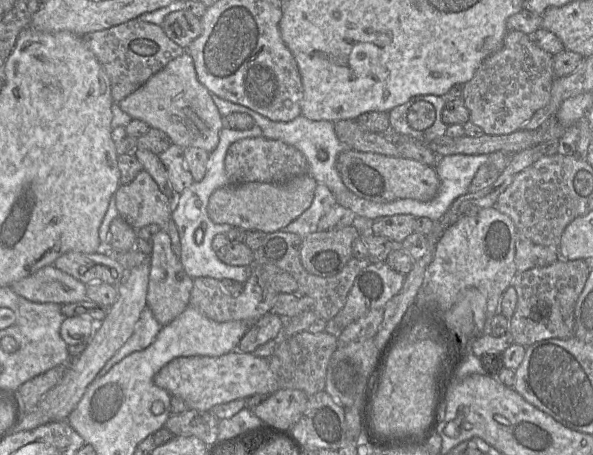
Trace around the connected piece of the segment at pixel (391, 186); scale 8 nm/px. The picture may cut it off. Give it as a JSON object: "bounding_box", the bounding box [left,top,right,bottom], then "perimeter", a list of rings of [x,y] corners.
{"bounding_box":[336,149,440,203],"perimeter":[[[350,149],[338,156],[336,166],[345,186],[358,197],[372,202],[385,203],[398,199],[428,202],[437,195],[440,187],[440,179],[434,167],[402,156]]]}

